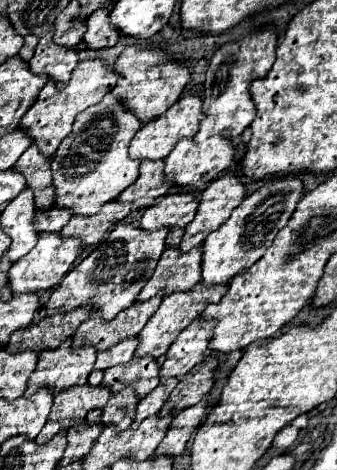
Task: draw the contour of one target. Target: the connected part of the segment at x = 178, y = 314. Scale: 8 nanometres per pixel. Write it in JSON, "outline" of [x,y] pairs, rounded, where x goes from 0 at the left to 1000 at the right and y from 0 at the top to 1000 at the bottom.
{"outline":[[[588,600],[570,617],[558,621],[510,621],[504,630],[493,630],[469,655],[469,664],[439,681],[439,689],[421,698],[415,706],[415,732],[404,740],[404,757],[451,757],[469,762],[481,753],[493,753],[499,736],[516,728],[516,719],[576,681],[588,677],[605,655],[623,643],[653,643],[653,634],[665,630],[665,621],[677,617],[677,604],[653,604],[653,609],[605,609],[605,600]]]}

